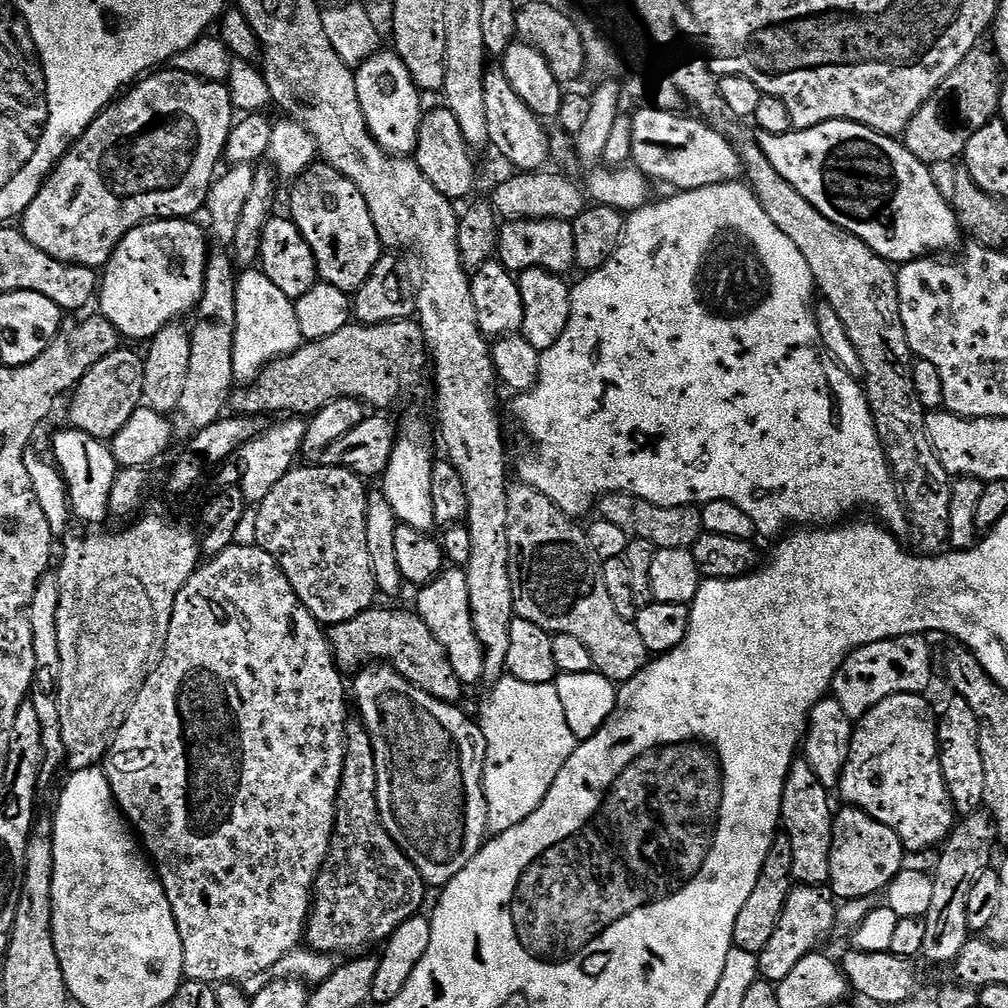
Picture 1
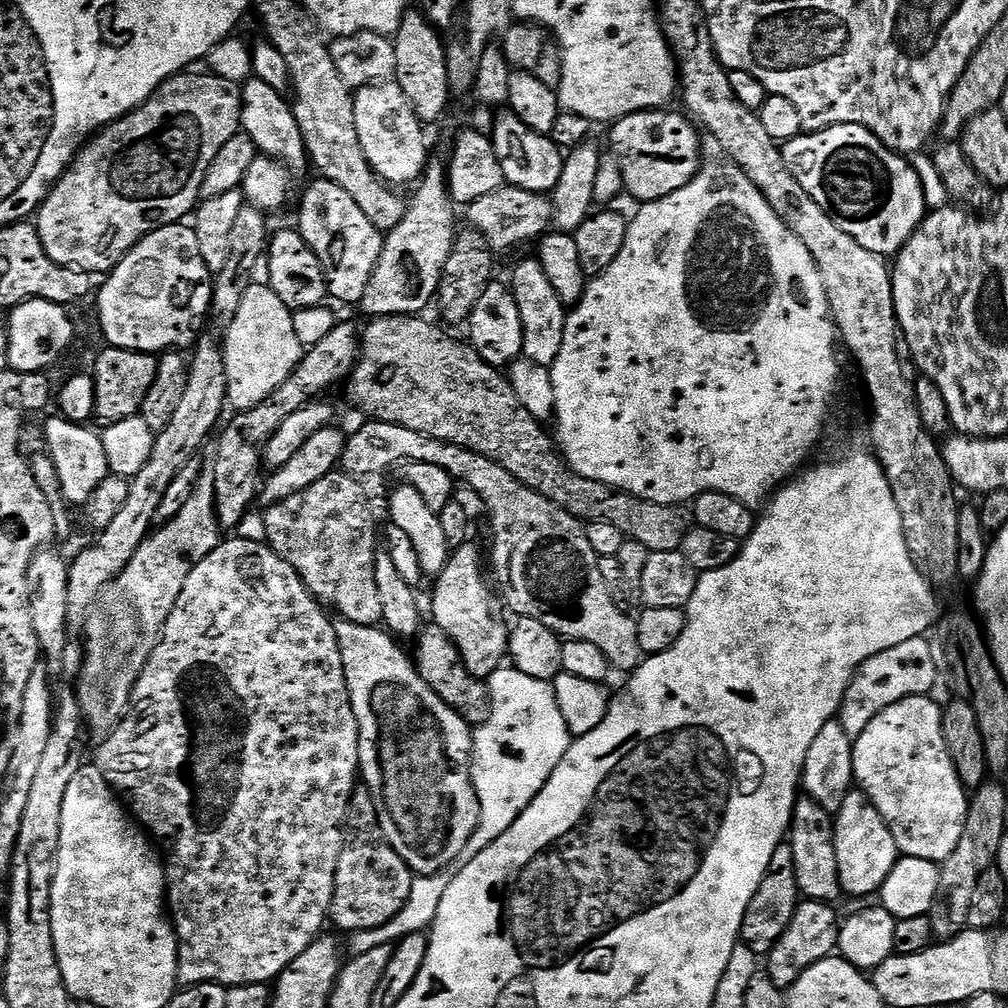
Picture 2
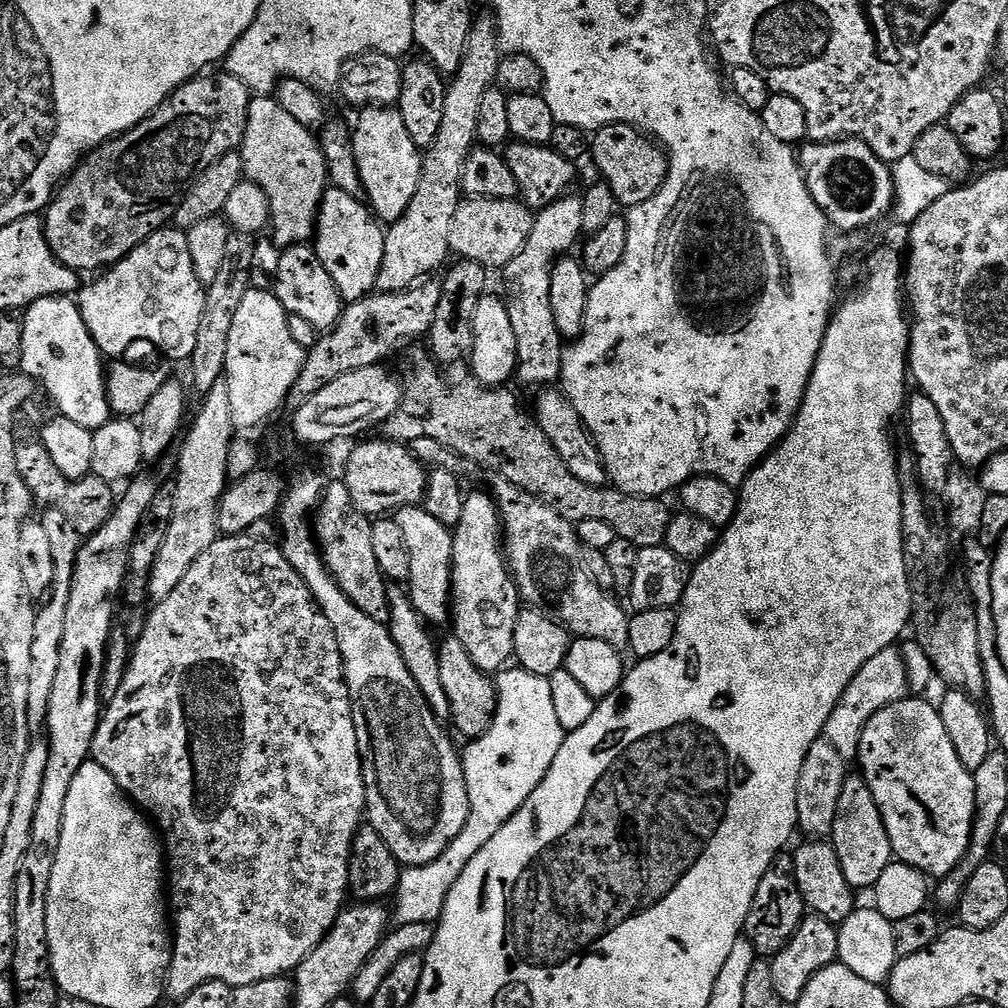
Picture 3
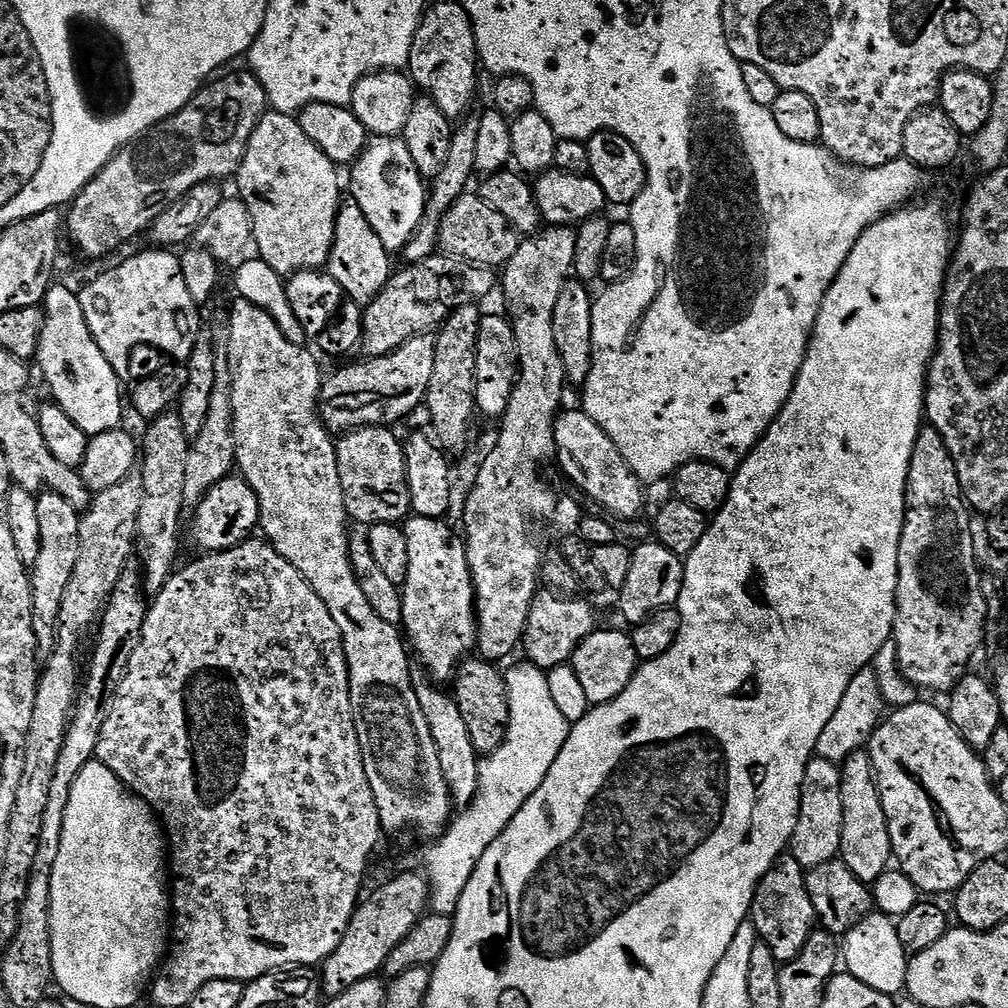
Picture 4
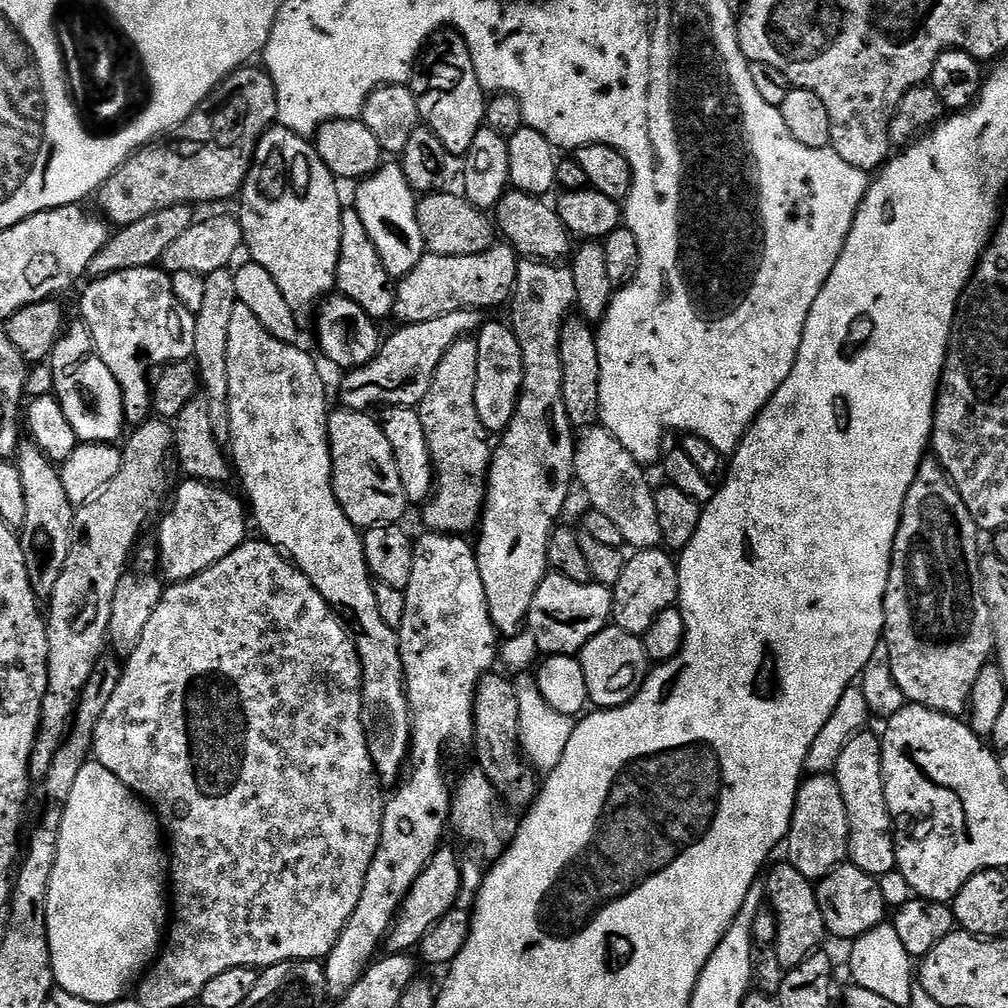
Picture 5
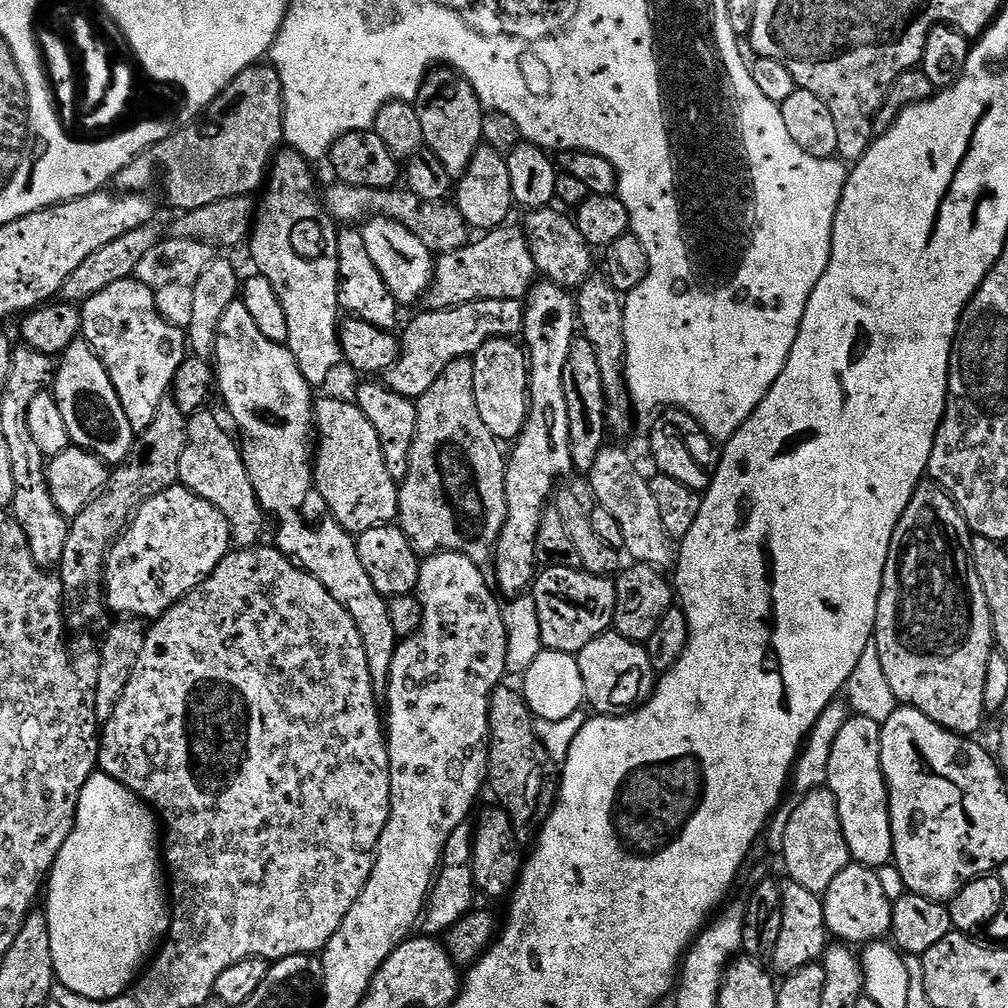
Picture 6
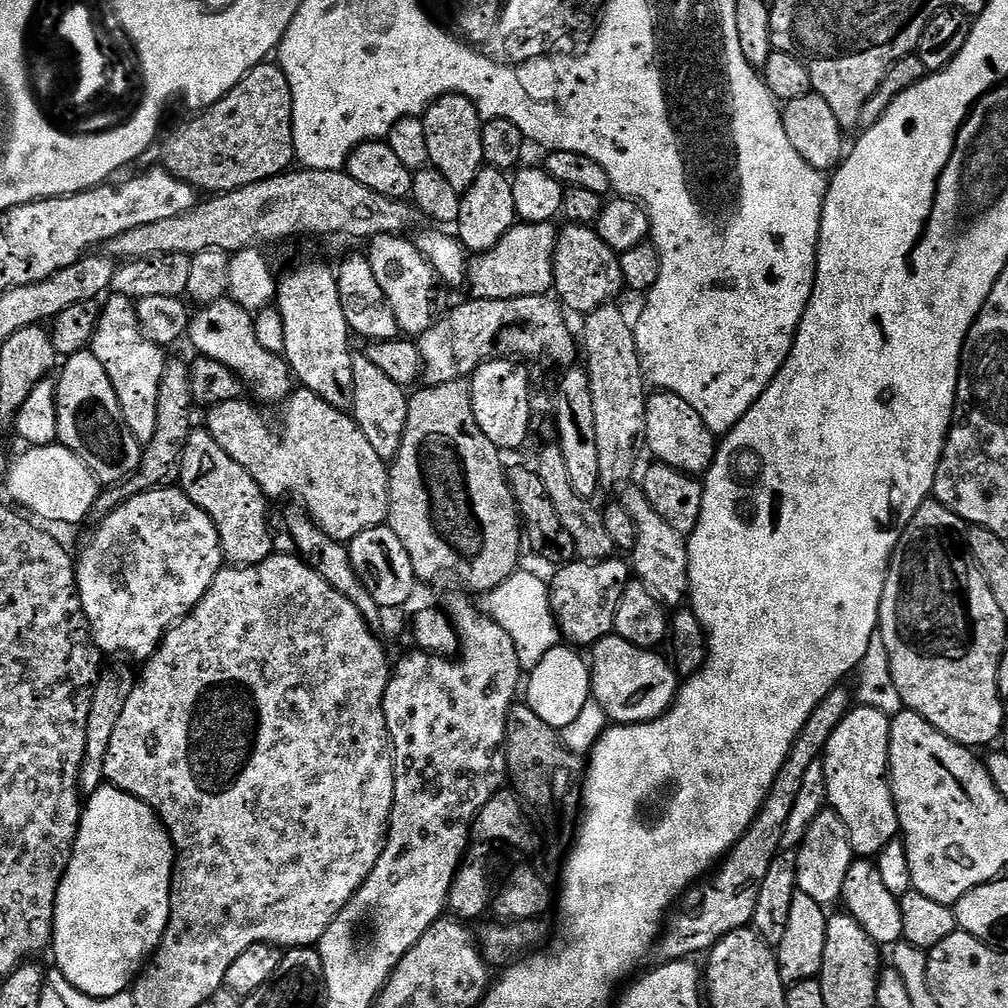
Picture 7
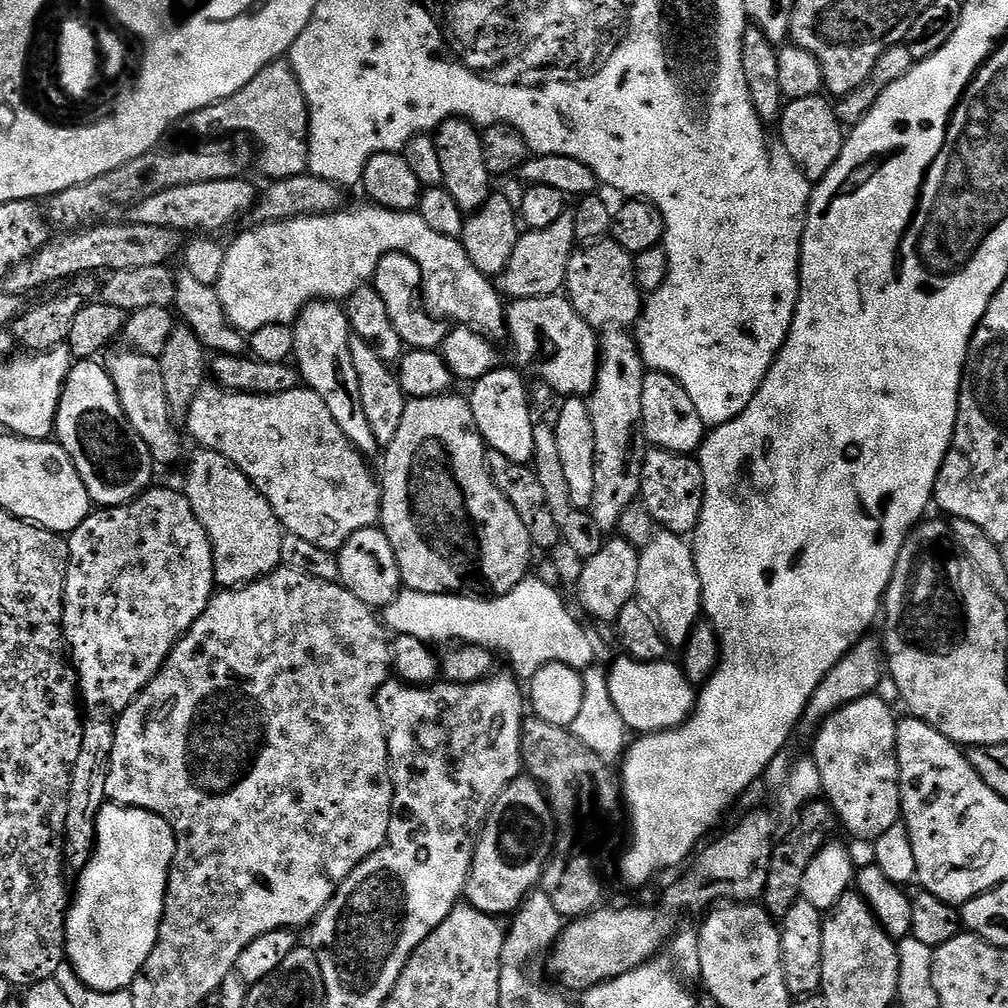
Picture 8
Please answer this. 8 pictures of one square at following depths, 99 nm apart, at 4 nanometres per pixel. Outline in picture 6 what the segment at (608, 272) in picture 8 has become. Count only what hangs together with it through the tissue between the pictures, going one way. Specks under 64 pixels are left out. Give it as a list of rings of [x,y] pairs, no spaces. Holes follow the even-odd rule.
[[[556,206],[534,208],[525,216],[528,217],[522,221],[522,227],[525,236],[528,237],[528,245],[537,273],[543,279],[554,282],[563,288],[579,289],[580,285],[586,283],[588,277],[593,275],[594,249],[586,242],[586,238],[582,238],[582,230],[578,230],[575,219],[567,211]]]

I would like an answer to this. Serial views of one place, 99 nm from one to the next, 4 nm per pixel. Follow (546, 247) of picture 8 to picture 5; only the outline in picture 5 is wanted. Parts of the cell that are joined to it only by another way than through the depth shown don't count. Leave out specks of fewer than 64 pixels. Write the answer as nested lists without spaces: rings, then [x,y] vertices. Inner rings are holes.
[[[497,242],[490,250],[469,256],[439,256],[428,252],[410,274],[399,277],[392,316],[400,319],[401,325],[417,324],[430,322],[430,318],[442,318],[442,314],[451,312],[507,305],[516,288],[520,262],[516,249],[507,242]]]

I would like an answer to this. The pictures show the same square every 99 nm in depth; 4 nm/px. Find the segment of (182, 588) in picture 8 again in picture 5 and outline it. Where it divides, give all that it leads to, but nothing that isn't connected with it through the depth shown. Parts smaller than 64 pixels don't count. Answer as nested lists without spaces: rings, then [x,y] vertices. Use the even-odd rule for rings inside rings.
[[[188,478],[183,482],[185,484],[177,490],[168,513],[166,508],[159,517],[160,529],[156,532],[160,568],[164,571],[163,579],[168,582],[189,580],[202,574],[202,570],[214,566],[243,544],[249,535],[250,516],[245,501],[239,495],[236,497],[234,493],[227,492],[227,487],[207,484],[204,480]]]

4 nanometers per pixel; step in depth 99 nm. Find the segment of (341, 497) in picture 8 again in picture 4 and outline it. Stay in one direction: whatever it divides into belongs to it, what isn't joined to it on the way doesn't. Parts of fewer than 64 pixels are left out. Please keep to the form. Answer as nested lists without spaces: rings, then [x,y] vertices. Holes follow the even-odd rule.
[[[388,426],[353,428],[335,441],[344,505],[357,525],[400,524],[412,512],[404,445],[392,432]]]

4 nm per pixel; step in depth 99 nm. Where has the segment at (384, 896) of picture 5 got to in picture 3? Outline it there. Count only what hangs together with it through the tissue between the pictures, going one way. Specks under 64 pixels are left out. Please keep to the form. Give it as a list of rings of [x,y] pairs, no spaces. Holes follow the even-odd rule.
[[[423,506],[402,508],[394,518],[406,537],[406,550],[410,550],[410,578],[406,591],[412,597],[412,604],[429,625],[447,625],[452,602],[452,532],[442,526],[438,518],[430,518]]]

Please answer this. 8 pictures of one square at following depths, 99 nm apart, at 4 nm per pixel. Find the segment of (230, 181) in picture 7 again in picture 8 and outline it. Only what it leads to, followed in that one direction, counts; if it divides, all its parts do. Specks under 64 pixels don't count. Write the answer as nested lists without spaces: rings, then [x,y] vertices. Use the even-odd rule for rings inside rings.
[[[281,58],[267,64],[242,90],[230,98],[219,100],[194,113],[196,128],[201,137],[212,138],[217,134],[243,134],[251,138],[258,149],[258,169],[269,181],[285,180],[291,176],[302,176],[308,172],[308,103],[302,94],[302,86],[294,74],[291,63]]]

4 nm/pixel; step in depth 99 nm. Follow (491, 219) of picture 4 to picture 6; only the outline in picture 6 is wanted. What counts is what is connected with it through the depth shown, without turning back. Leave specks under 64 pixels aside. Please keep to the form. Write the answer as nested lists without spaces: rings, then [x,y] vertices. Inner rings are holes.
[[[333,183],[333,188],[328,192],[328,200],[326,196],[326,212],[333,220],[344,226],[360,226],[365,222],[377,217],[384,216],[387,220],[398,222],[402,226],[406,226],[406,230],[410,230],[410,234],[414,234],[414,238],[418,238],[418,242],[422,242],[422,246],[426,246],[433,254],[443,254],[453,252],[459,248],[465,248],[470,243],[470,229],[466,218],[462,218],[462,214],[457,210],[455,203],[441,202],[438,200],[423,200],[418,198],[418,194],[408,191],[407,187],[397,186],[391,188],[355,188],[349,184]]]

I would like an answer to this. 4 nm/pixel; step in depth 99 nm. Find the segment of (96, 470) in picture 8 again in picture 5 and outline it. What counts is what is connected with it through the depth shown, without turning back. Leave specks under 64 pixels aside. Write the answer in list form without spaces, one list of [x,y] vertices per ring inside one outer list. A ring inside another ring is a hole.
[[[83,322],[75,323],[65,327],[50,357],[56,401],[62,406],[62,414],[66,414],[70,426],[74,426],[77,441],[116,444],[126,432],[120,387],[114,374],[106,370],[106,362],[96,353],[90,330]]]

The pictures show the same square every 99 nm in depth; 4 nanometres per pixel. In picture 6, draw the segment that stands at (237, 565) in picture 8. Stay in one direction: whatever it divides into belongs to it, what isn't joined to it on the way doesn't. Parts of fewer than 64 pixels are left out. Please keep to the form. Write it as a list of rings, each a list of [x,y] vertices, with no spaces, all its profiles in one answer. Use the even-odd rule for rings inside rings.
[[[201,410],[188,417],[188,441],[186,450],[182,450],[179,483],[189,488],[198,498],[206,498],[210,506],[218,506],[230,522],[232,542],[237,549],[251,548],[261,543],[266,513],[254,494],[254,482],[246,470],[241,445],[236,444],[224,433],[218,417],[212,410]]]

